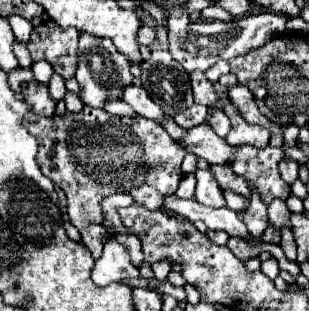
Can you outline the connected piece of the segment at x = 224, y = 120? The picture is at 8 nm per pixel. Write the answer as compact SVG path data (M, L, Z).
M211 108L211 114L209 114L209 122L207 122L217 136L225 138L227 132L231 130L231 124L229 124L229 118L225 116L225 112L221 108Z

